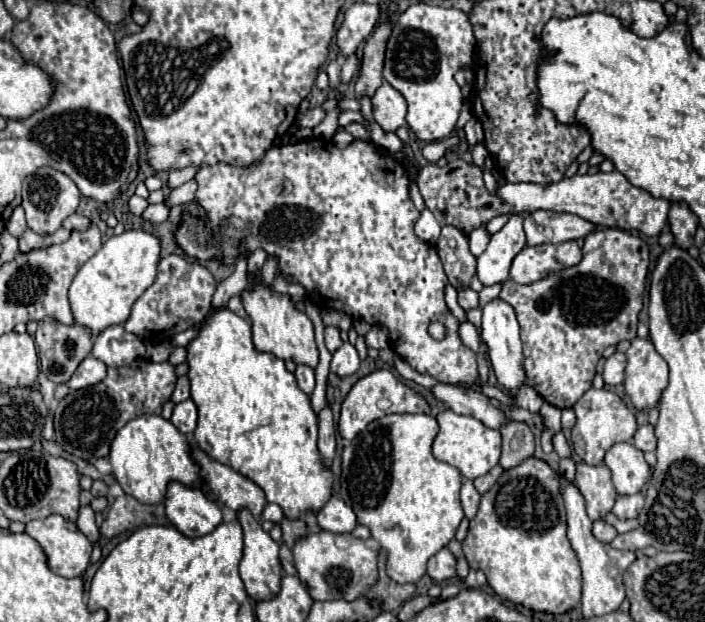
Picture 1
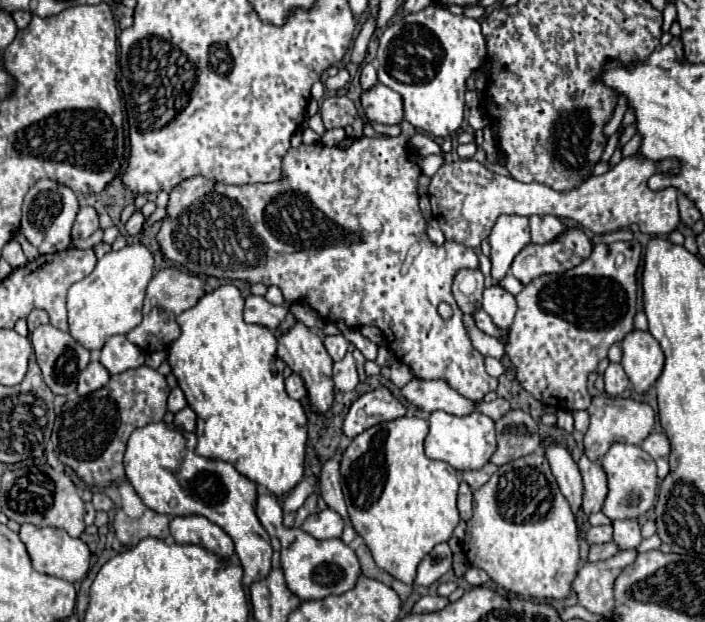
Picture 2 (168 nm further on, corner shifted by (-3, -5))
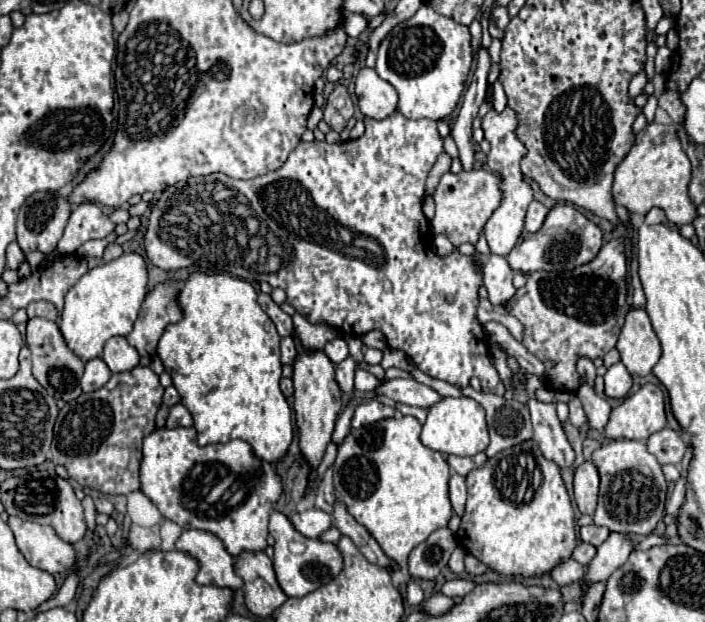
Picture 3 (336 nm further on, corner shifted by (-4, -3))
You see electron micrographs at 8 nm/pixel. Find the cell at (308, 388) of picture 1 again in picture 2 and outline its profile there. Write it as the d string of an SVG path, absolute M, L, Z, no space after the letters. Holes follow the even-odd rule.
M290 375L290 377L286 379L286 391L288 391L288 395L290 395L292 399L298 399L298 401L308 395L306 385L304 385L304 381L302 381L300 375Z

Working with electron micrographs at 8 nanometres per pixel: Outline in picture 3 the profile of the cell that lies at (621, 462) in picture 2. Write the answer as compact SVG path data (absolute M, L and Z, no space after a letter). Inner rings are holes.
M615 439L593 451L593 463L599 471L599 505L593 515L595 525L603 525L615 533L649 535L665 515L667 481L659 461L647 451L645 443L631 439Z

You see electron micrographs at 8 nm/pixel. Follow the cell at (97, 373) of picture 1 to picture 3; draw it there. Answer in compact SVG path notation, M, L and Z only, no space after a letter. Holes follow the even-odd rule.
M91 359L85 363L85 373L83 373L83 379L81 379L81 385L83 385L83 391L89 393L89 391L95 391L95 389L101 389L111 377L111 371L109 367L105 365L103 359Z

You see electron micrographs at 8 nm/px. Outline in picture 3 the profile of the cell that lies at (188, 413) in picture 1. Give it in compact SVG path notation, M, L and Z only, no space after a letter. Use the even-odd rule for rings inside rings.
M173 405L169 409L169 417L167 417L167 429L173 429L173 427L191 427L193 425L193 419L191 419L191 413L183 407L183 405Z

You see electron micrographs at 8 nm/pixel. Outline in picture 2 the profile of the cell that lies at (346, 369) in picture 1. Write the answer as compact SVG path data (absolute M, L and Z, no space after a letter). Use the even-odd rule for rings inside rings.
M346 353L342 361L334 363L334 385L340 391L352 391L358 385L358 369L352 353Z

